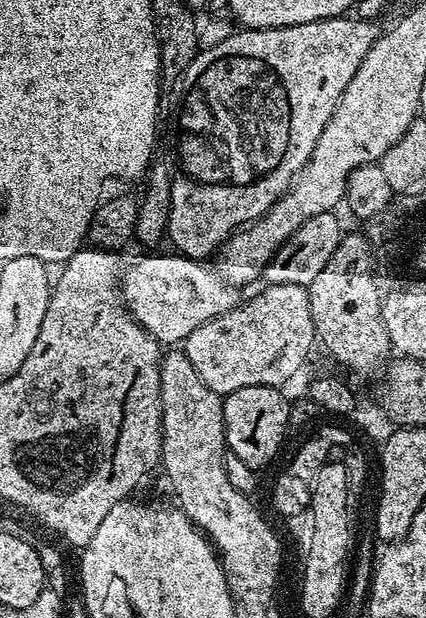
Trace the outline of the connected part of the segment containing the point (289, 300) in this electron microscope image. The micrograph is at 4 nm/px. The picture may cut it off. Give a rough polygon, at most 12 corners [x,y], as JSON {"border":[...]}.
{"border":[[267,284],[181,343],[221,396],[286,387],[316,345],[310,289]]}

